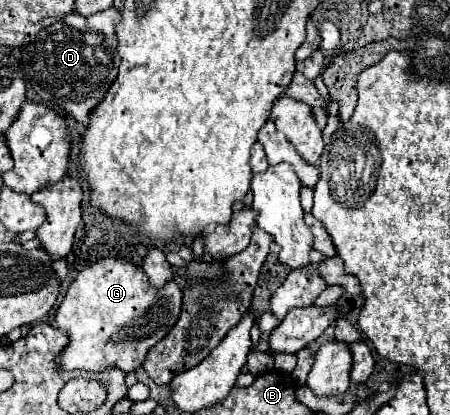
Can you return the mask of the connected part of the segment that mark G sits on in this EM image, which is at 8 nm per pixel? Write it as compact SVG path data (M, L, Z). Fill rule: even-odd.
M101 259L85 267L69 285L55 313L53 325L69 333L69 343L63 349L63 355L55 359L57 369L105 371L115 365L123 373L135 371L143 363L147 351L177 323L181 297L183 291L175 281L169 281L163 289L153 289L143 269L123 259ZM137 317L143 317L143 323L137 323Z

